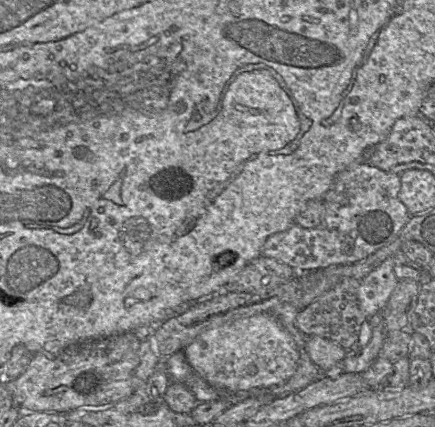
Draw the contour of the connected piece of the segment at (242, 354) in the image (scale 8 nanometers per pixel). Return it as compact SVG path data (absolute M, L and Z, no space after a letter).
M259 313L249 317L213 322L183 348L190 367L212 387L223 391L229 401L238 400L254 389L276 386L295 372L299 351L292 335L272 315Z

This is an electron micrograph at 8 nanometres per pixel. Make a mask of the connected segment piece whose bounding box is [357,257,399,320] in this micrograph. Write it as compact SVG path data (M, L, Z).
M393 257L385 259L360 280L357 300L360 310L368 320L382 311L398 282Z

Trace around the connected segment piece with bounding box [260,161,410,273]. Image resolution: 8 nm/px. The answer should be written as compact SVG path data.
M358 161L339 172L332 186L323 196L323 221L318 227L308 229L293 223L287 230L268 237L260 256L287 264L297 273L362 261L376 250L394 241L407 223L410 214L399 199L400 188L399 174L385 172L363 161Z

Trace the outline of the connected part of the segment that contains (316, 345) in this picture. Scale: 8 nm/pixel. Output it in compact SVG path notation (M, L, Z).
M308 336L305 349L311 361L324 374L337 370L347 352L338 343L320 336Z

